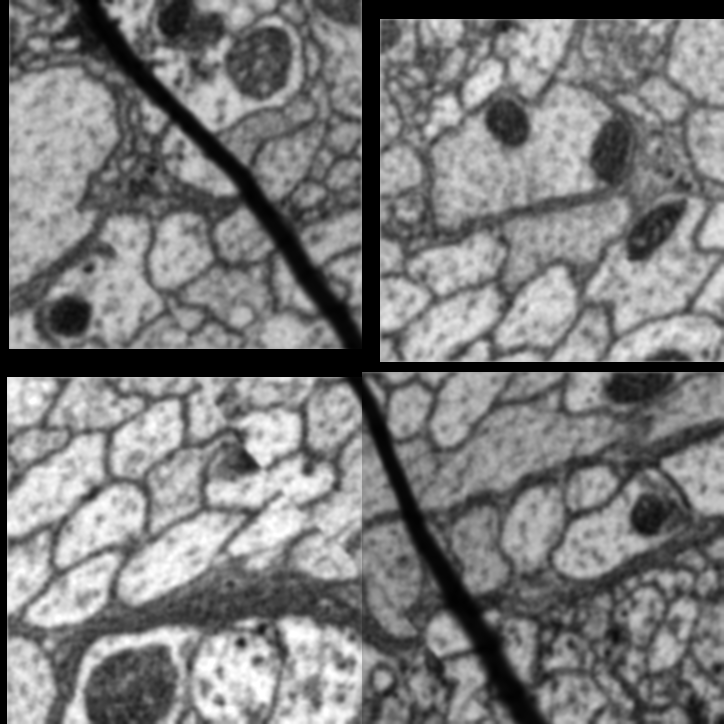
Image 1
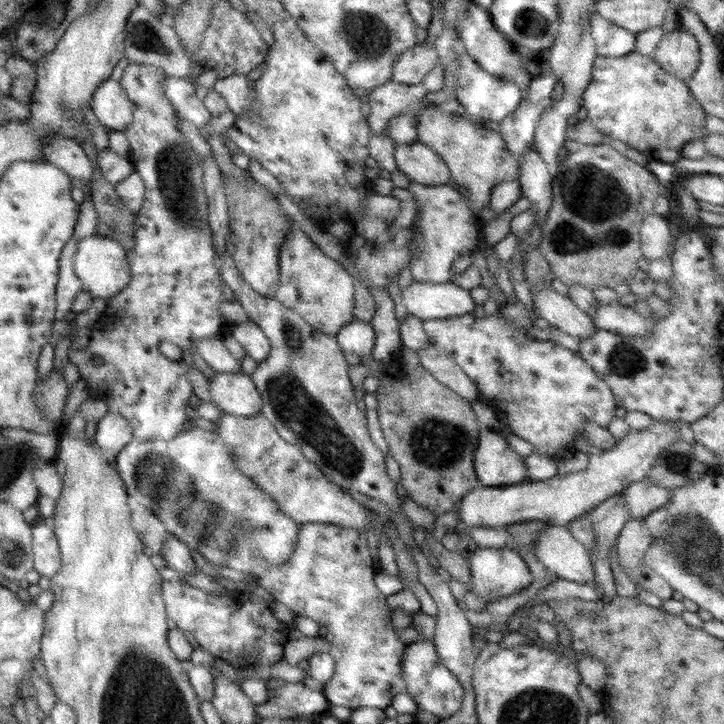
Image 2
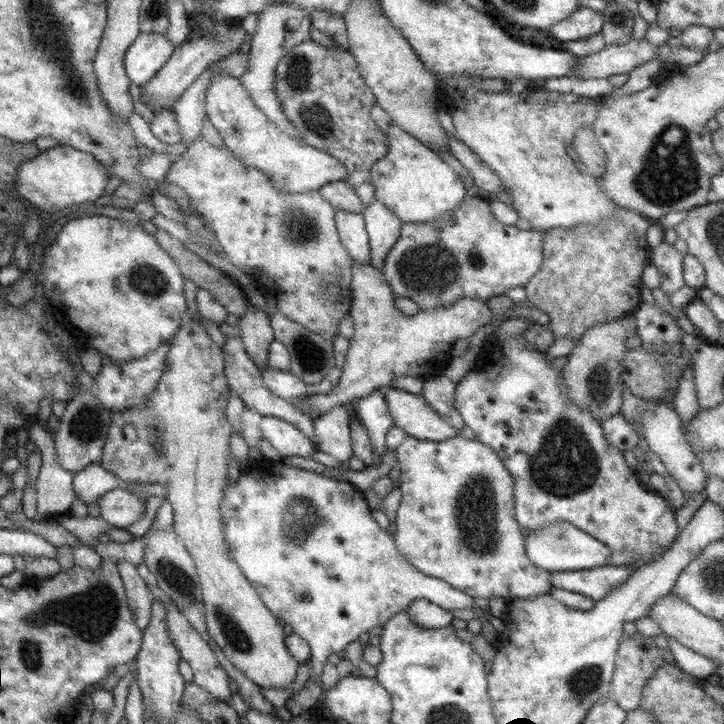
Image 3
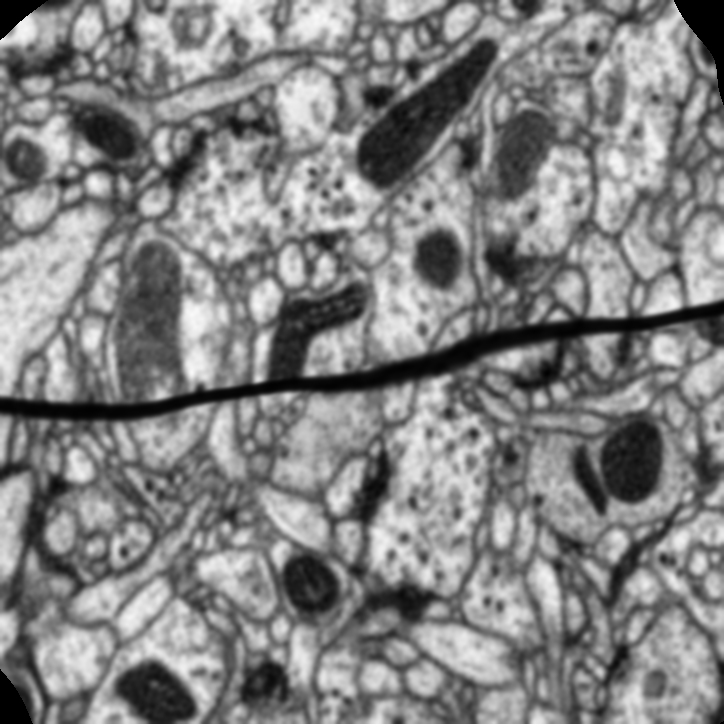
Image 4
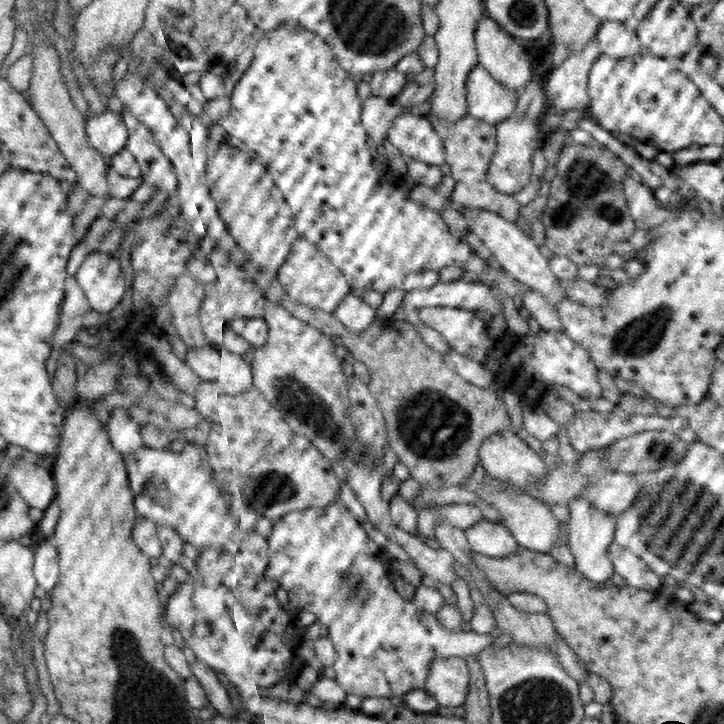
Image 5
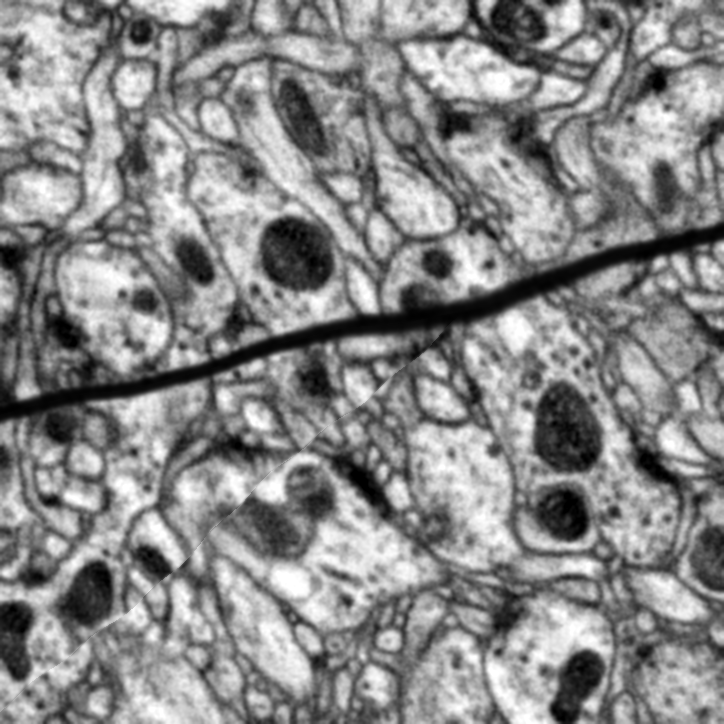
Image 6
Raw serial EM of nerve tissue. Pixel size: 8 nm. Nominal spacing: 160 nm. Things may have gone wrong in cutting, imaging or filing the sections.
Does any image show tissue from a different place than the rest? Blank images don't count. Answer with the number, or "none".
1

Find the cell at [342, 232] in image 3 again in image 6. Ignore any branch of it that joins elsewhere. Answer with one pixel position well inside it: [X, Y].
[364, 292]

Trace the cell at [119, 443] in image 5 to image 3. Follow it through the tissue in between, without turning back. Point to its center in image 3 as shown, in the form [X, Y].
[90, 484]

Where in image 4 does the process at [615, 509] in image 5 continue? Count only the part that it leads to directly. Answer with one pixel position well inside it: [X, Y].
[425, 680]

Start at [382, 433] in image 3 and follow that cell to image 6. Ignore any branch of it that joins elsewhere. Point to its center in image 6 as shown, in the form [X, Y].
[359, 383]

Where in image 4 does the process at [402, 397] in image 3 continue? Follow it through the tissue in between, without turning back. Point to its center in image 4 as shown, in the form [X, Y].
[340, 497]

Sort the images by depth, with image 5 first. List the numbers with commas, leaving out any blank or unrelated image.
5, 2, 4, 6, 3

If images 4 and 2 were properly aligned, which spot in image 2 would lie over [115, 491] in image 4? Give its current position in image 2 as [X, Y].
[356, 648]

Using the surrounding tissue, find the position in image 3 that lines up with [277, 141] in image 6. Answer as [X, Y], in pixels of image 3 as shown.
[283, 125]

